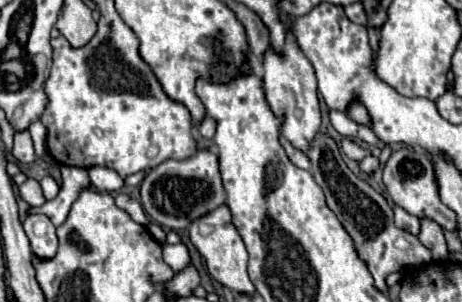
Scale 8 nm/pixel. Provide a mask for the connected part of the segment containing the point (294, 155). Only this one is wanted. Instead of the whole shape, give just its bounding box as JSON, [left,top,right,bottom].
[280,137,310,169]

